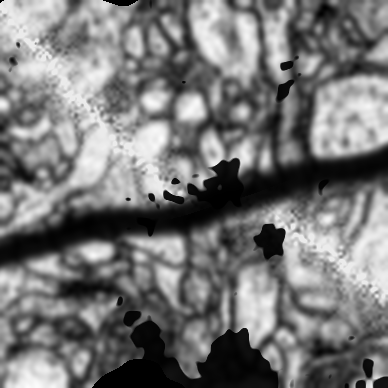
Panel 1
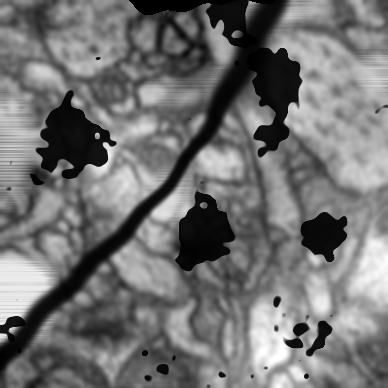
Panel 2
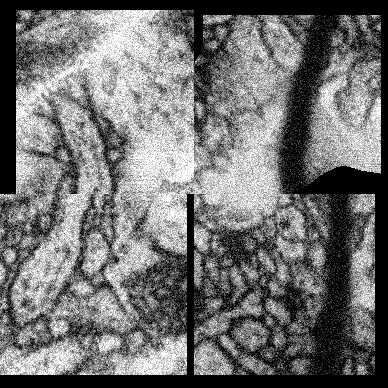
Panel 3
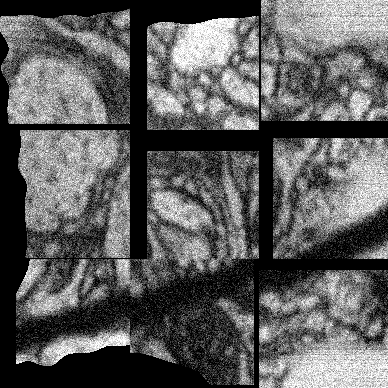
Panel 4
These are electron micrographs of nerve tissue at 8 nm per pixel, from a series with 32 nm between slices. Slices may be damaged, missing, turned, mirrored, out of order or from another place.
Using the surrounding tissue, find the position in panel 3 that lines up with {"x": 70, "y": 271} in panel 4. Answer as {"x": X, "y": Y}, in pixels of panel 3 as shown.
{"x": 125, "y": 219}

